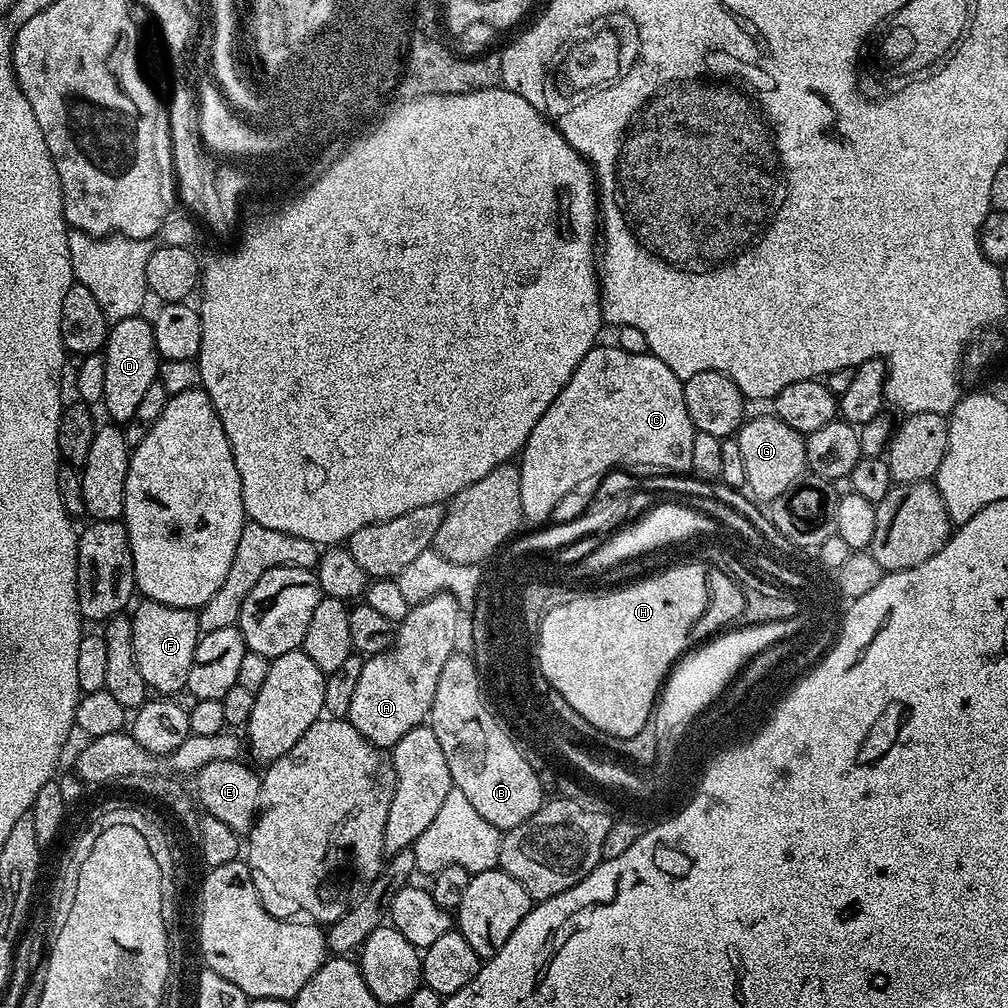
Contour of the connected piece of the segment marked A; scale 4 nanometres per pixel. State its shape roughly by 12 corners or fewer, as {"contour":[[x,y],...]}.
{"contour":[[413,604],[346,719],[391,750],[429,719],[462,605]]}

